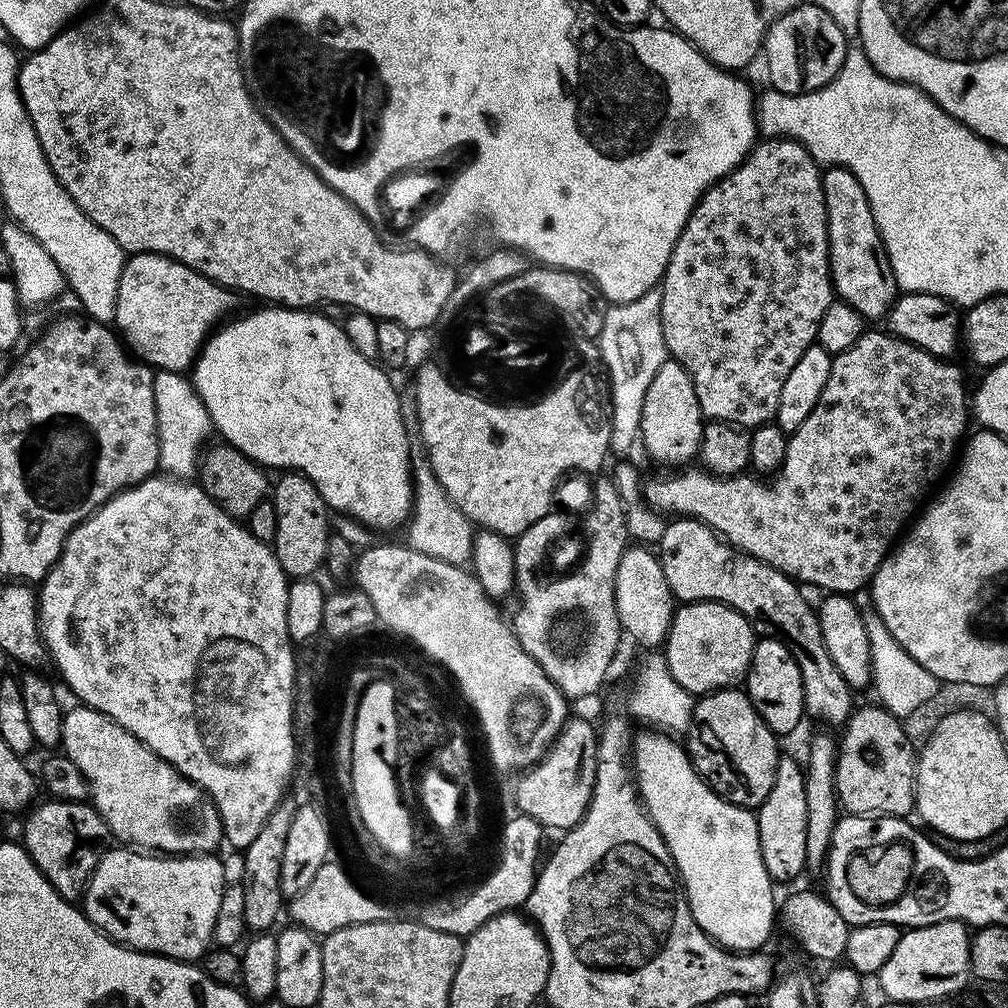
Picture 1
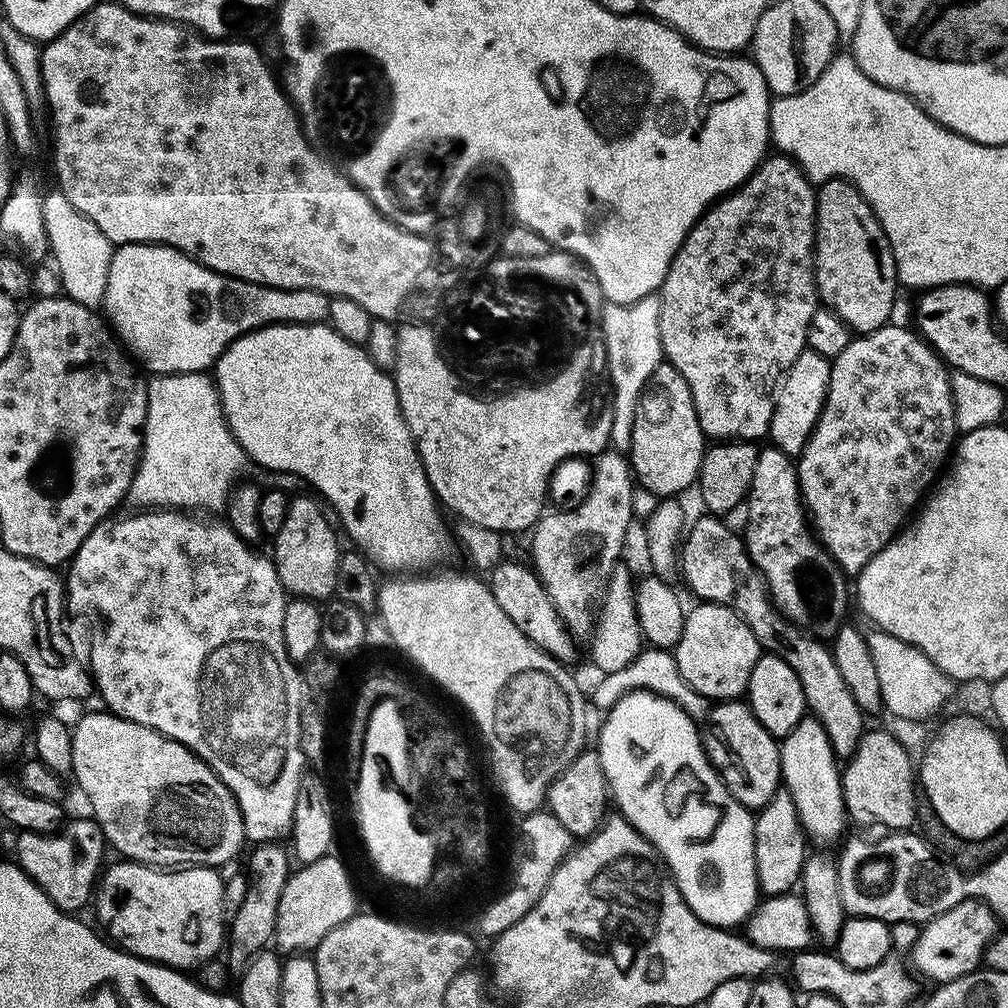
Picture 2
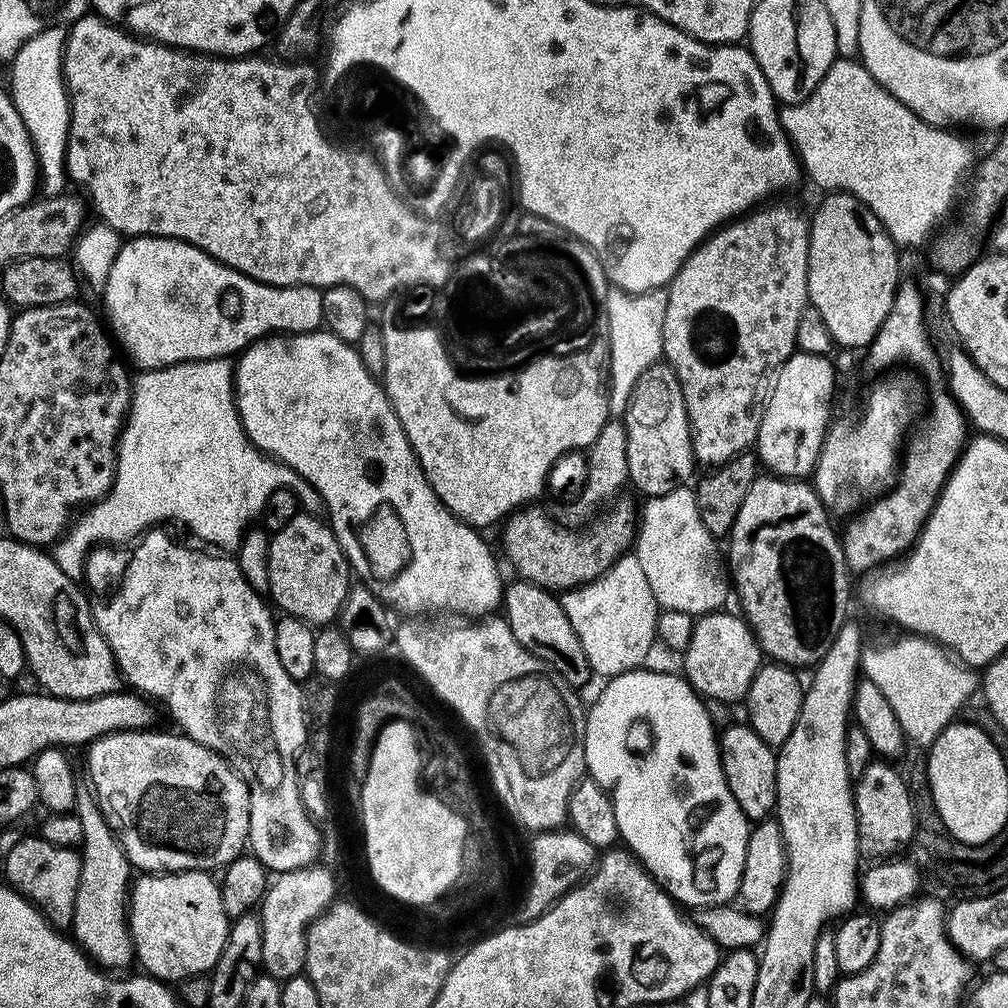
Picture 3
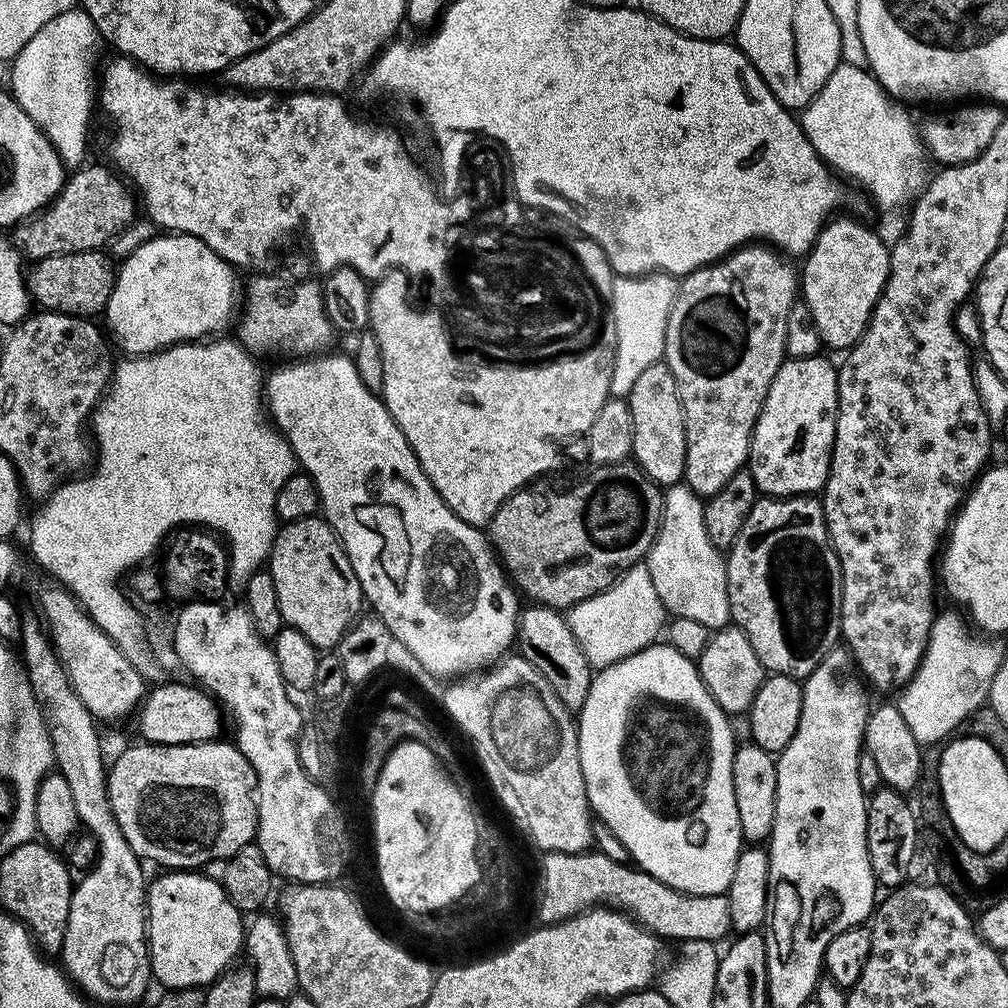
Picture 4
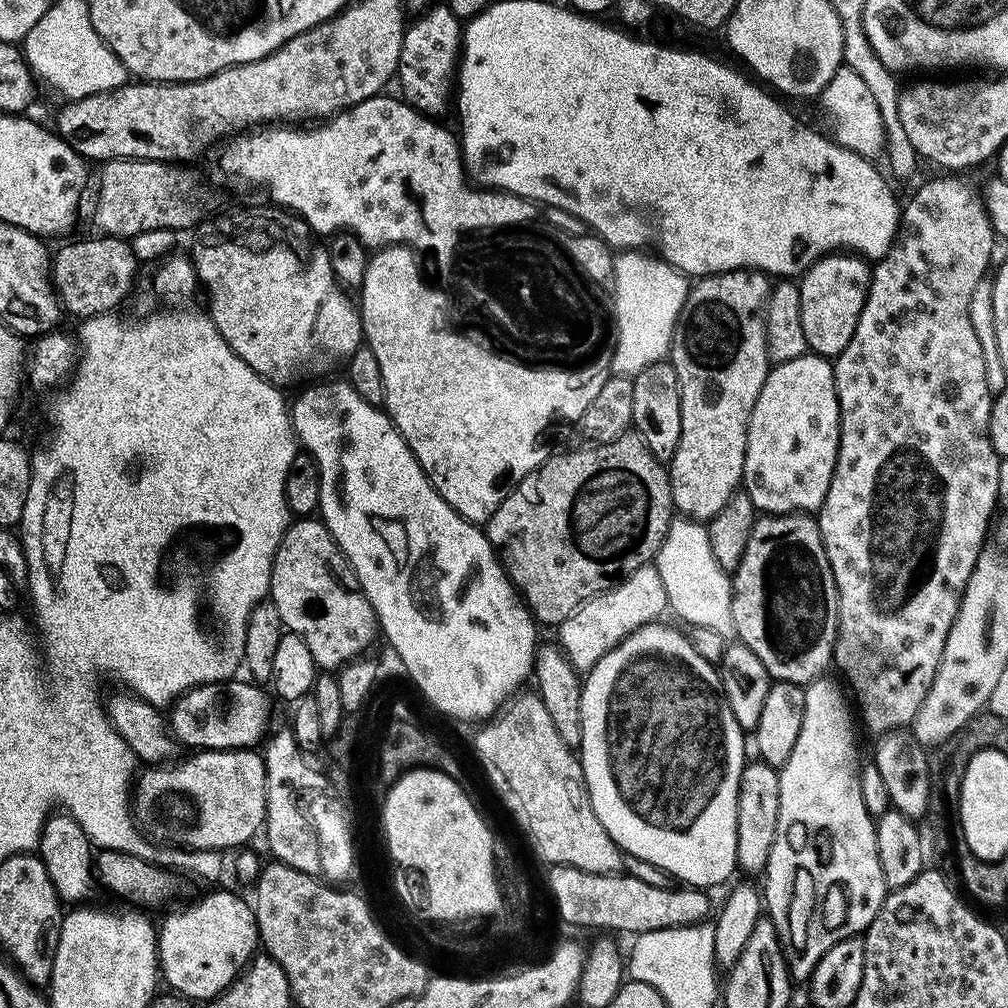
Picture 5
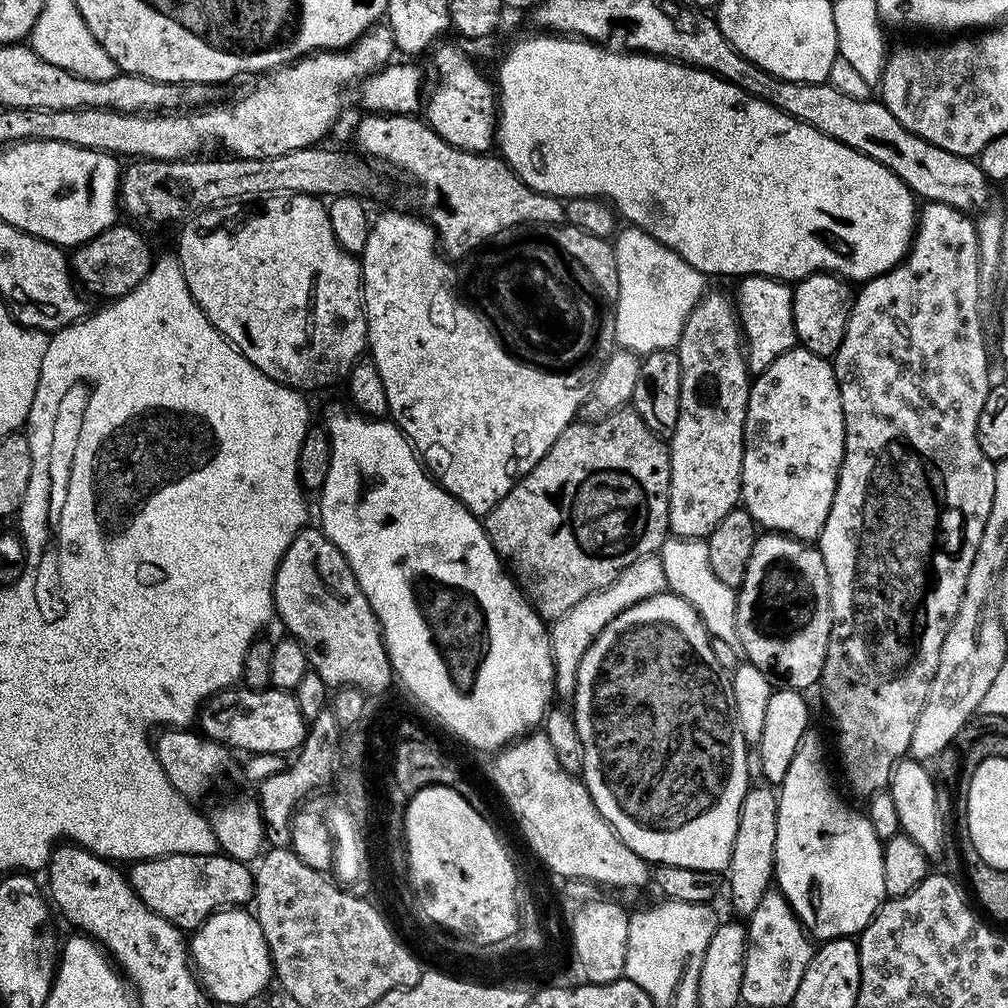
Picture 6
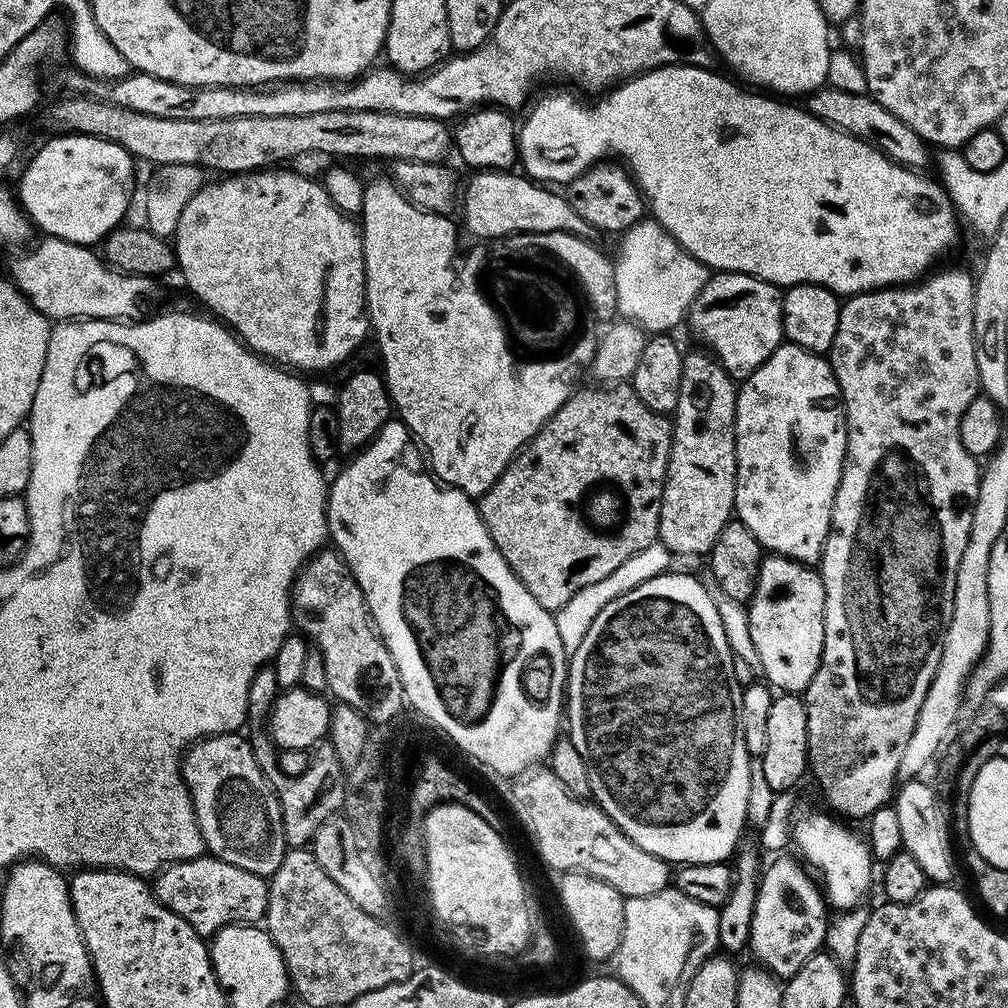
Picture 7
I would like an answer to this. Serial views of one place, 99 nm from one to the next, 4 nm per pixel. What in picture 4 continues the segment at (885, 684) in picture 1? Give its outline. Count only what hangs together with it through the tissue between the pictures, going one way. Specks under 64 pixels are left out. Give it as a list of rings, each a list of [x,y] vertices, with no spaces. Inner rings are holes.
[[[941,611],[932,621],[924,659],[899,693],[902,718],[906,718],[910,734],[914,734],[921,746],[936,746],[947,741],[964,719],[965,723],[985,707],[994,674],[998,674],[998,666],[1006,655],[1006,648],[996,641],[999,639],[977,634],[969,621],[956,612]]]

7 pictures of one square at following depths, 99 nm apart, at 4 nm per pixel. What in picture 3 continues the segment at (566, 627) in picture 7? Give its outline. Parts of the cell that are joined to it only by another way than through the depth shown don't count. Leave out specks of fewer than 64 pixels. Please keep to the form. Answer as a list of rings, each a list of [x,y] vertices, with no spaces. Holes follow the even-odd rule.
[[[634,554],[619,556],[616,563],[607,568],[597,580],[589,580],[579,588],[568,589],[559,597],[559,602],[566,610],[566,618],[570,618],[570,626],[574,626],[574,634],[578,634],[578,642],[582,642],[586,662],[590,662],[597,677],[611,678],[620,676],[623,672],[633,672],[641,667],[645,663],[644,659],[651,654],[652,643],[657,643],[656,623],[661,609],[656,605],[649,579],[645,577],[641,563]]]

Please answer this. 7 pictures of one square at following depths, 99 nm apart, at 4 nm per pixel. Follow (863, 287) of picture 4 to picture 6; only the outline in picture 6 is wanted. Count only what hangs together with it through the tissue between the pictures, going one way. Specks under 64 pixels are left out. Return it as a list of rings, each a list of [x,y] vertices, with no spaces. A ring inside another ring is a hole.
[[[813,272],[793,287],[794,330],[799,347],[825,358],[835,356],[846,334],[846,322],[854,299],[853,289],[848,288],[851,288],[849,281],[830,272]]]

